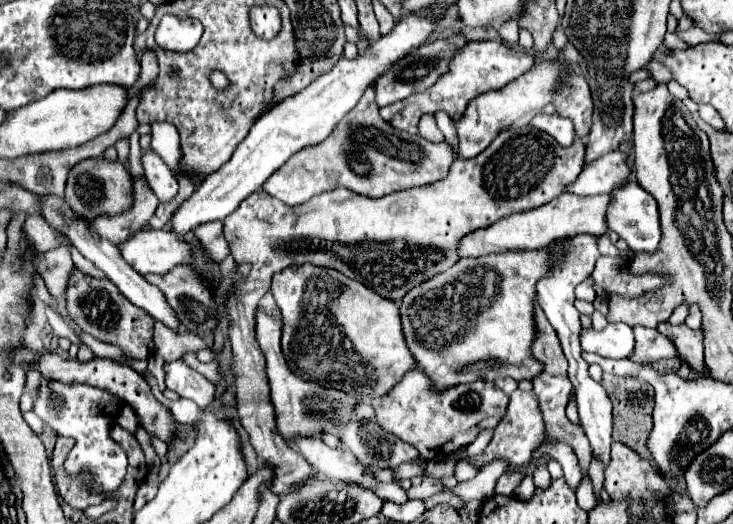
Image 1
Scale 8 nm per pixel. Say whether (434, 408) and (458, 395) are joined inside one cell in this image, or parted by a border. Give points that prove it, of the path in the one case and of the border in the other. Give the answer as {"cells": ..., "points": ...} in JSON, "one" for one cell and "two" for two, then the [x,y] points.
{"cells":"one","points":[[437,408]]}

